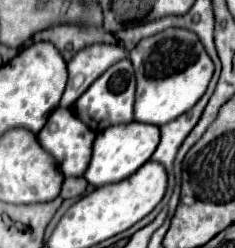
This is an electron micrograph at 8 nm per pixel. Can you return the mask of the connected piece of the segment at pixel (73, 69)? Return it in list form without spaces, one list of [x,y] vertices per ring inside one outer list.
[[[94,43],[80,49],[80,53],[68,63],[68,85],[60,107],[70,107],[110,65],[124,57],[128,57],[128,51],[122,45]]]

